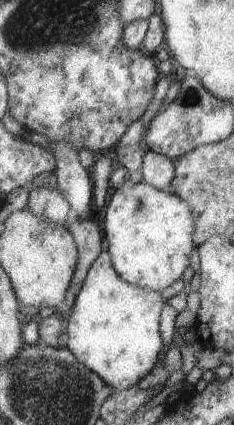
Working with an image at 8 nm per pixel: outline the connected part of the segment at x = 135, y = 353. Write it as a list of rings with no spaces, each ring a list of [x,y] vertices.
[[[102,253],[100,261],[92,265],[92,273],[68,319],[68,349],[84,363],[96,377],[100,377],[114,393],[138,387],[146,375],[160,365],[162,341],[162,311],[170,299],[164,301],[162,291],[152,291],[122,279],[116,273],[110,253]]]

